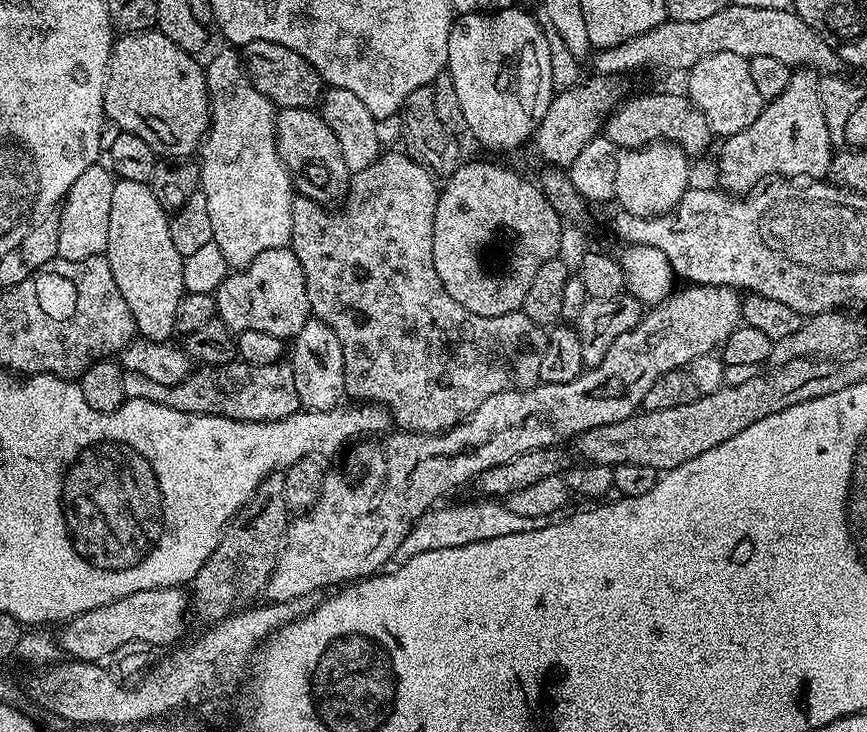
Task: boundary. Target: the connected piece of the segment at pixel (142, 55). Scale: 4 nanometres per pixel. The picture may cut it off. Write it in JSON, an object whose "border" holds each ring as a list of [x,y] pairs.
{"border":[[[159,30],[130,32],[113,43],[112,58],[108,61],[108,81],[104,84],[104,114],[121,132],[138,134],[146,146],[168,158],[188,158],[199,149],[208,135],[210,105],[204,77],[205,65],[199,64],[193,53],[170,42]]]}

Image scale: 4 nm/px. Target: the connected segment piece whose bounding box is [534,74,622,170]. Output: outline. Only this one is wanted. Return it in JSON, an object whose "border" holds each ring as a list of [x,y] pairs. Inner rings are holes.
{"border":[[[599,74],[593,77],[593,80],[585,79],[572,88],[557,91],[542,122],[536,125],[534,129],[536,152],[548,163],[548,166],[555,166],[560,170],[567,169],[568,165],[574,162],[574,158],[578,158],[582,146],[586,146],[586,142],[601,135],[604,121],[612,113],[612,109],[620,103],[622,93],[620,93],[619,79]]]}

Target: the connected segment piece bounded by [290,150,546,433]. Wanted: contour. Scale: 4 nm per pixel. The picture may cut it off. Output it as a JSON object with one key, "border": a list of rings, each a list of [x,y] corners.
{"border":[[[388,150],[388,151],[385,151],[385,152],[384,152],[384,153],[383,153],[383,154],[382,154],[382,155],[381,155],[381,156],[380,156],[380,157],[379,157],[379,158],[377,158],[377,160],[375,160],[375,162],[374,162],[374,163],[373,163],[373,164],[371,164],[371,165],[370,165],[370,166],[366,166],[366,167],[365,167],[365,168],[363,168],[363,170],[361,170],[361,171],[360,171],[360,172],[354,172],[354,173],[351,173],[351,176],[350,176],[350,179],[349,179],[349,181],[348,181],[348,195],[347,195],[347,196],[345,196],[345,197],[344,197],[344,199],[343,199],[343,201],[342,201],[342,207],[344,207],[344,209],[342,209],[342,210],[341,210],[341,212],[328,212],[328,211],[332,211],[332,210],[329,210],[329,209],[328,209],[328,208],[327,208],[327,207],[325,207],[325,205],[323,205],[323,204],[319,204],[319,203],[318,203],[318,202],[314,202],[314,201],[313,201],[313,200],[311,200],[311,199],[310,199],[310,198],[306,198],[306,197],[305,197],[305,196],[301,196],[301,195],[299,195],[299,194],[296,194],[296,195],[293,195],[293,197],[292,197],[292,243],[291,243],[291,245],[290,245],[290,247],[291,247],[291,250],[292,250],[292,252],[293,252],[293,253],[294,253],[294,255],[295,255],[295,256],[296,256],[296,257],[297,257],[297,258],[298,258],[298,262],[302,262],[302,274],[303,274],[303,275],[304,275],[304,277],[305,277],[305,278],[306,278],[306,294],[307,294],[307,295],[308,295],[308,301],[309,301],[309,302],[310,302],[310,306],[311,306],[311,307],[312,307],[312,310],[311,310],[311,315],[312,315],[312,316],[313,316],[313,317],[315,317],[315,319],[318,319],[318,320],[321,320],[321,321],[322,321],[322,322],[326,322],[326,326],[330,326],[330,330],[334,330],[334,334],[338,334],[338,342],[342,342],[342,358],[343,358],[343,359],[344,359],[344,394],[345,394],[345,397],[347,397],[347,399],[348,399],[348,400],[349,400],[349,401],[352,401],[352,402],[363,402],[363,403],[366,403],[366,404],[379,404],[379,405],[380,405],[380,407],[381,407],[381,408],[384,408],[384,409],[385,409],[385,410],[387,410],[387,412],[388,412],[388,414],[389,414],[389,417],[391,417],[391,419],[392,419],[392,420],[393,420],[393,421],[394,421],[394,424],[395,424],[395,427],[396,427],[396,428],[397,428],[397,429],[400,429],[400,430],[403,430],[403,431],[405,431],[405,432],[430,432],[430,433],[433,433],[433,432],[446,432],[446,431],[448,431],[448,429],[450,429],[450,428],[452,428],[452,427],[453,427],[453,426],[455,426],[455,425],[456,425],[456,424],[459,424],[459,423],[460,423],[460,421],[462,421],[462,420],[466,420],[466,419],[468,419],[468,416],[469,416],[469,415],[470,415],[470,414],[474,414],[474,410],[478,410],[478,406],[482,406],[482,402],[486,402],[486,398],[494,398],[494,394],[498,394],[498,393],[499,393],[499,392],[506,392],[506,391],[509,391],[509,390],[512,390],[512,389],[515,389],[515,388],[517,388],[517,389],[521,389],[521,388],[530,388],[530,387],[532,387],[532,385],[533,385],[533,384],[535,384],[535,383],[537,383],[537,381],[539,381],[539,380],[540,380],[540,367],[541,367],[541,366],[542,366],[542,350],[543,350],[543,349],[544,349],[544,342],[545,342],[545,339],[546,339],[546,332],[545,332],[545,329],[544,329],[544,328],[543,328],[543,327],[541,327],[541,325],[538,325],[538,324],[535,324],[535,323],[534,323],[534,321],[533,321],[533,320],[531,320],[531,319],[530,319],[530,317],[529,317],[529,316],[527,316],[527,314],[525,314],[525,313],[524,313],[524,312],[523,312],[523,311],[522,311],[522,310],[521,310],[521,311],[518,311],[518,312],[511,312],[511,313],[510,313],[510,314],[502,314],[502,315],[501,315],[501,316],[479,316],[479,315],[478,315],[478,314],[474,314],[474,313],[473,313],[473,312],[471,312],[471,311],[470,311],[470,310],[466,310],[466,306],[462,306],[462,305],[461,305],[461,304],[459,304],[459,303],[458,303],[458,302],[454,302],[454,298],[450,298],[450,294],[449,294],[449,293],[448,293],[448,291],[447,291],[447,290],[446,290],[446,286],[442,286],[442,278],[438,278],[438,270],[434,270],[434,258],[433,258],[433,257],[432,257],[432,251],[433,251],[433,250],[434,250],[434,210],[435,210],[435,209],[436,209],[436,207],[437,207],[437,206],[438,206],[438,184],[437,184],[437,181],[436,181],[436,180],[435,180],[435,179],[434,179],[434,178],[433,178],[433,177],[432,177],[432,175],[431,175],[431,174],[429,174],[429,172],[427,172],[427,171],[426,171],[426,169],[424,169],[424,168],[423,168],[423,167],[422,167],[422,166],[418,166],[418,162],[414,162],[414,161],[413,161],[413,160],[412,160],[412,158],[411,158],[411,156],[409,156],[409,155],[407,155],[407,154],[405,154],[405,153],[404,153],[404,152],[403,152],[403,151],[400,151],[400,152],[401,152],[401,153],[400,153],[400,152],[390,152],[390,151],[394,151],[394,150]]]}

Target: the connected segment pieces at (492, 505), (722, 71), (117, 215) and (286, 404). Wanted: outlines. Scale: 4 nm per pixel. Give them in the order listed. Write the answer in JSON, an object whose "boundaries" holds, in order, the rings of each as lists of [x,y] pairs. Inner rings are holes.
{"boundaries":[[[[476,498],[473,504],[456,504],[453,508],[429,508],[418,522],[402,538],[395,554],[397,561],[403,562],[414,558],[414,554],[426,554],[426,550],[446,550],[454,546],[470,546],[470,542],[486,542],[490,538],[502,538],[506,534],[518,534],[529,532],[538,527],[538,521],[534,518],[522,518],[522,514],[514,514],[514,510],[508,508],[507,503],[495,502],[490,498]]],[[[719,52],[702,58],[693,68],[687,69],[686,95],[698,110],[702,110],[710,130],[717,137],[727,138],[738,134],[738,130],[746,130],[765,106],[762,94],[758,94],[758,86],[754,86],[754,78],[750,78],[748,62],[746,56]]],[[[117,179],[114,194],[110,194],[110,234],[106,259],[130,306],[136,331],[145,340],[173,339],[176,332],[176,315],[182,298],[186,295],[183,284],[185,257],[174,250],[170,238],[169,217],[154,198],[151,187],[142,182]]],[[[283,359],[266,366],[243,362],[200,366],[174,386],[162,386],[162,382],[153,382],[143,374],[125,372],[122,386],[129,400],[158,402],[170,406],[170,410],[225,416],[246,422],[274,422],[301,411],[298,390],[294,386],[294,370],[291,363]]]]}

